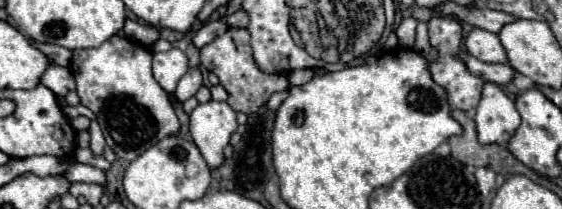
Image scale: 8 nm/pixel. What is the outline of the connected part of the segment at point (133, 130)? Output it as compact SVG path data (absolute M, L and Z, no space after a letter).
M111 36L97 48L75 50L69 70L77 82L81 104L87 106L103 130L107 146L121 160L135 160L143 150L179 132L177 114L151 74L151 50L131 44L127 38Z

